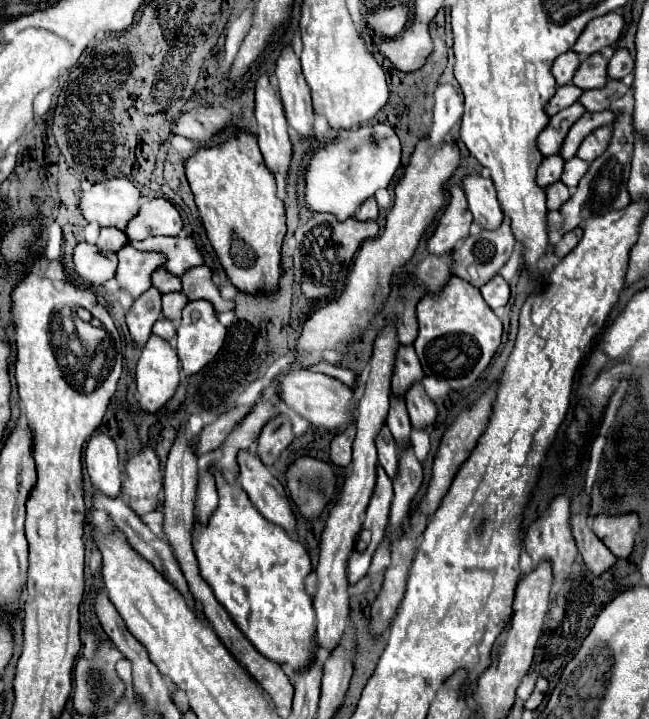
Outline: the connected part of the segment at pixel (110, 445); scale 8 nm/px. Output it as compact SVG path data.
M97 434L89 440L85 448L85 468L89 472L91 484L105 496L117 498L121 492L121 464L115 442Z

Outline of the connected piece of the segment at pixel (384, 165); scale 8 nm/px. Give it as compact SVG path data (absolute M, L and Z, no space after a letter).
M387 124L361 126L337 144L327 144L317 150L307 164L305 204L313 212L331 212L339 220L355 214L355 210L373 196L379 188L387 188L401 160L401 142L395 130Z

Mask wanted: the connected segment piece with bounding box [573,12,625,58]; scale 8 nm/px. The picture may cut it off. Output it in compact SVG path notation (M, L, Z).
M609 12L605 16L593 18L585 26L585 32L581 34L581 38L577 40L573 50L579 52L583 58L591 56L591 54L603 50L605 46L613 46L619 40L623 28L625 28L625 20L617 12Z

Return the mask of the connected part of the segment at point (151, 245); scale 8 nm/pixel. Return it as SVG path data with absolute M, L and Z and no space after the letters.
M155 236L147 238L143 242L129 242L135 250L141 252L157 252L165 256L165 264L161 264L161 270L167 270L173 276L181 276L181 272L201 266L203 258L191 238L167 238L167 236Z

